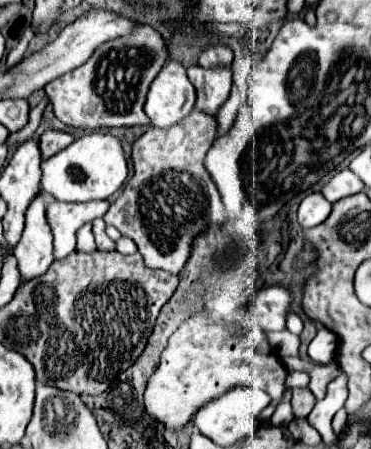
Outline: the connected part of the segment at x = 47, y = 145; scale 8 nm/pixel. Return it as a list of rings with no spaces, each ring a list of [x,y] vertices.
[[[46,130],[40,136],[40,150],[42,150],[42,158],[48,160],[52,158],[56,152],[64,150],[68,144],[72,144],[76,140],[76,136],[68,134],[68,132],[60,132],[60,130]]]

